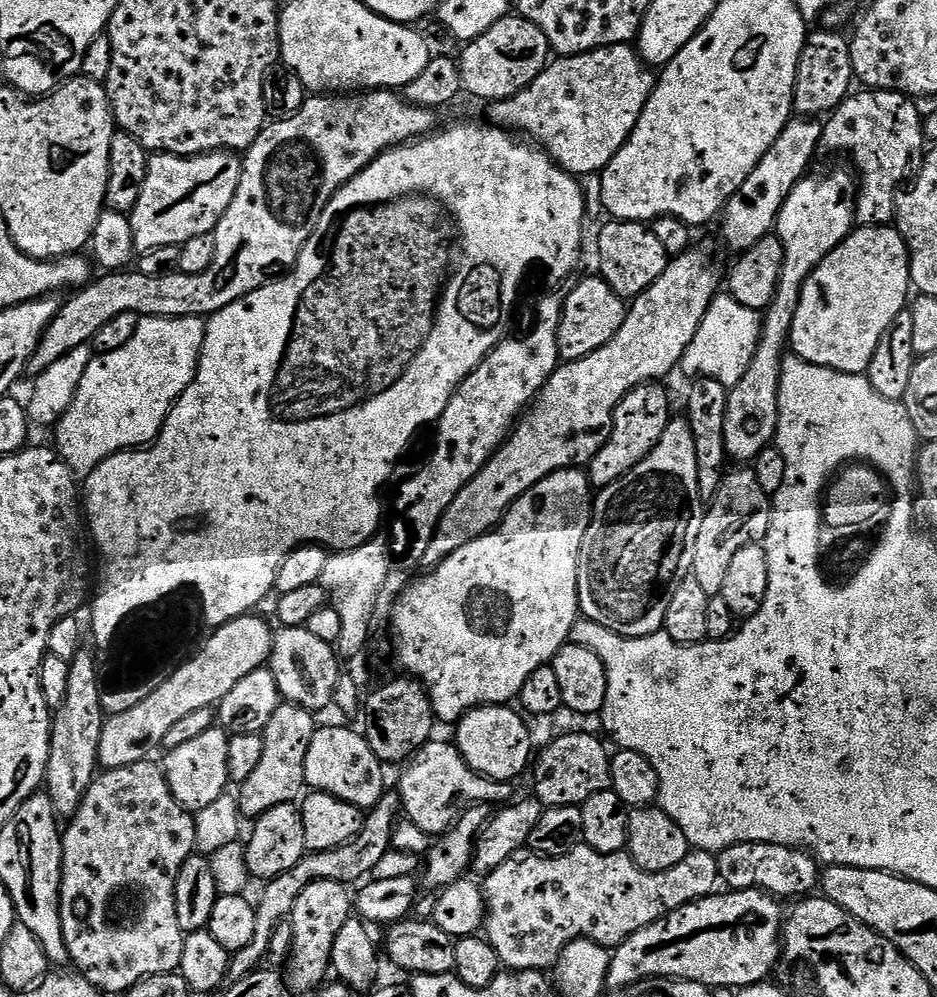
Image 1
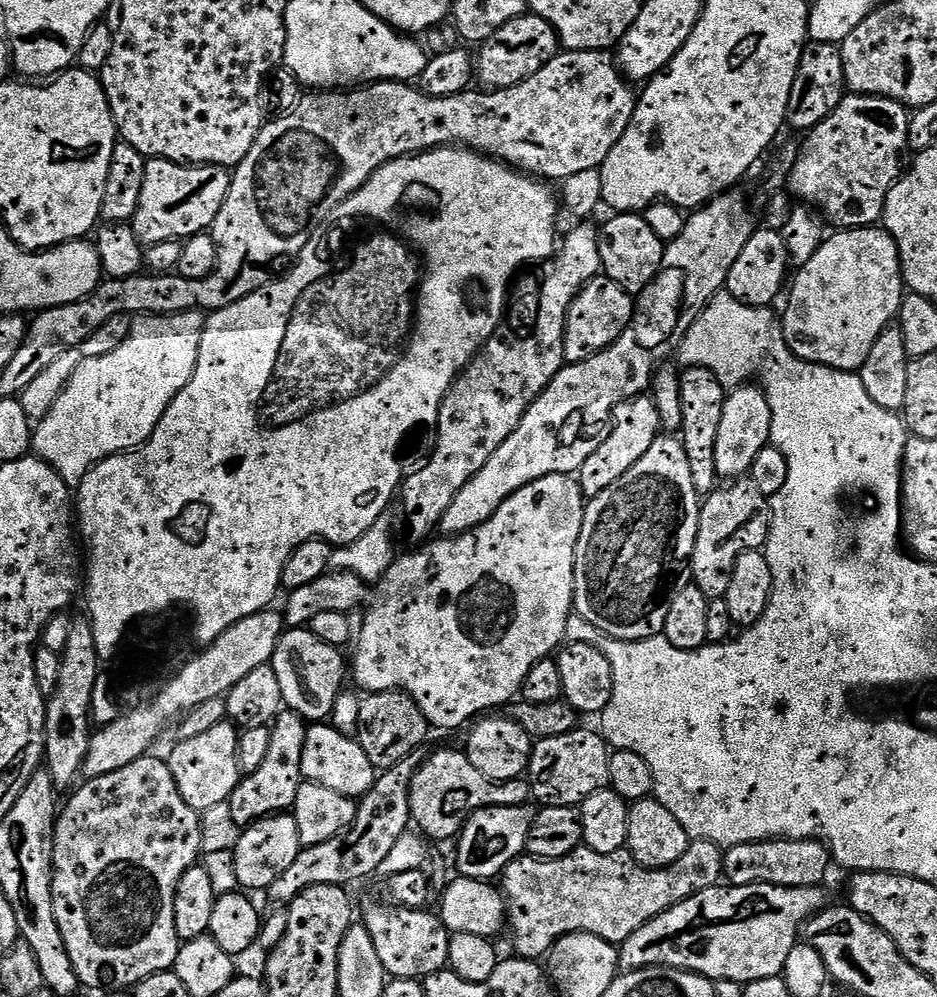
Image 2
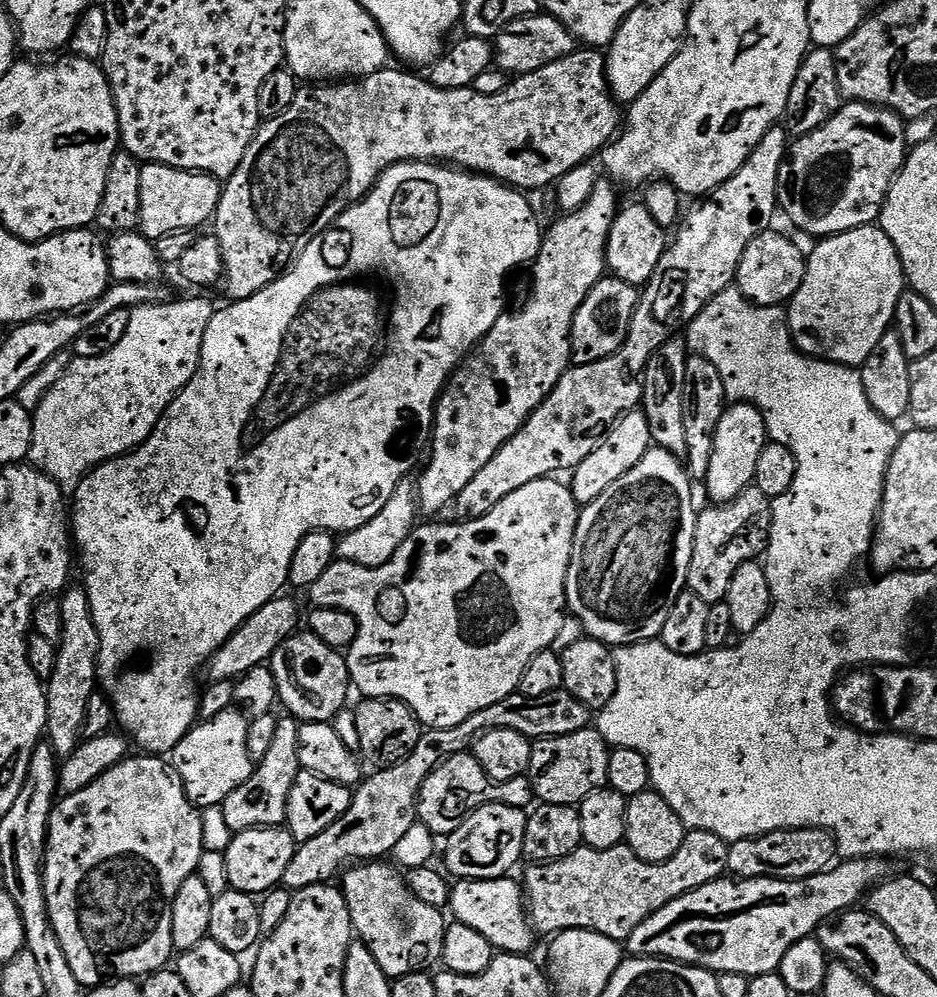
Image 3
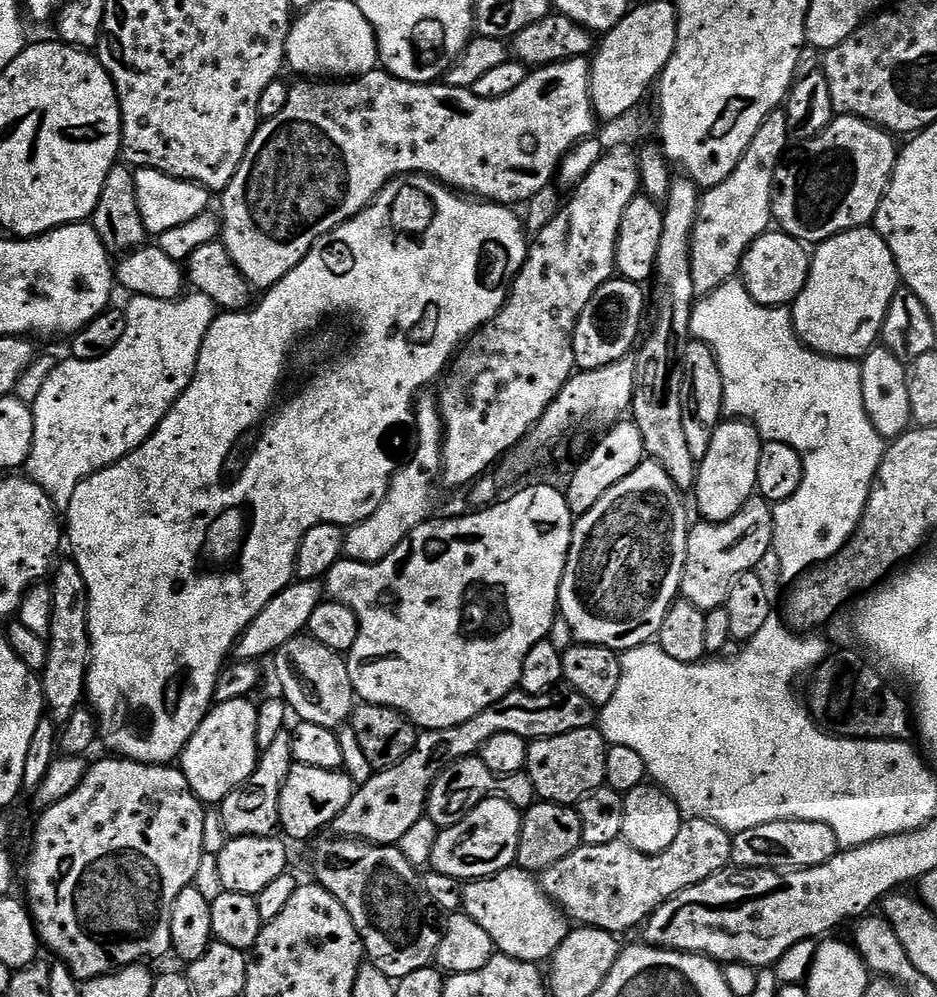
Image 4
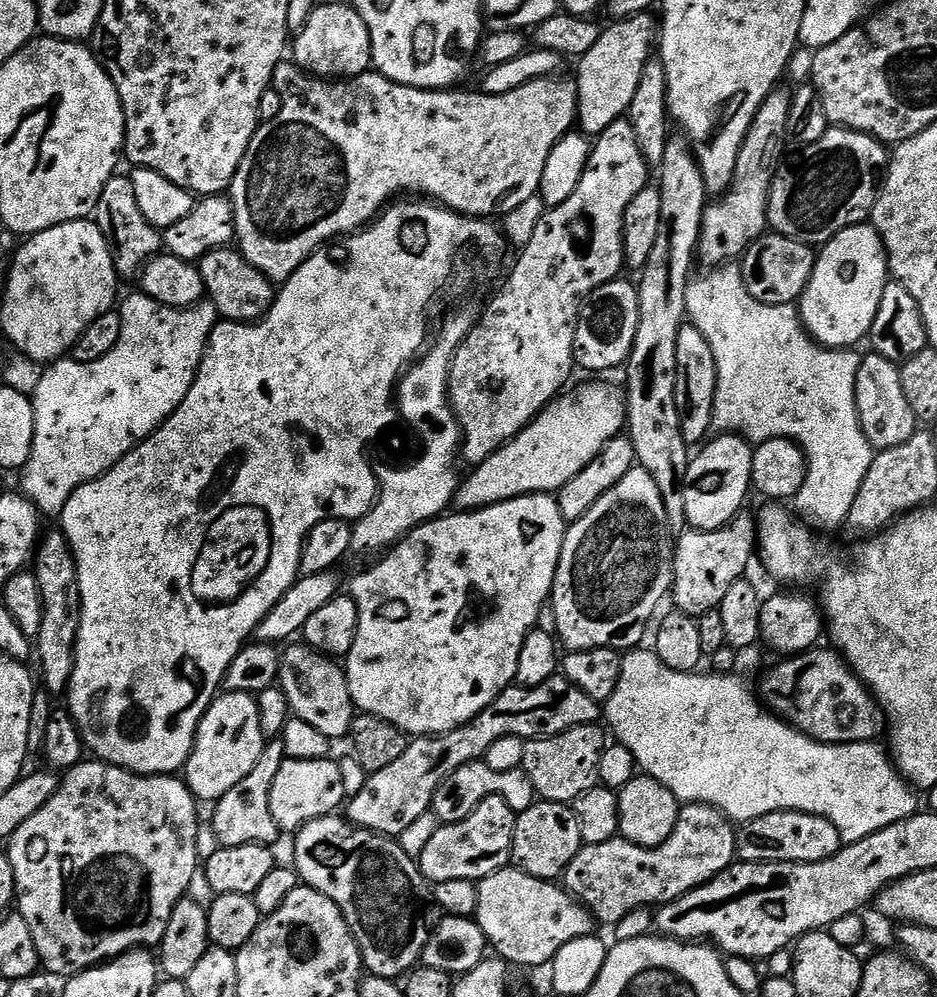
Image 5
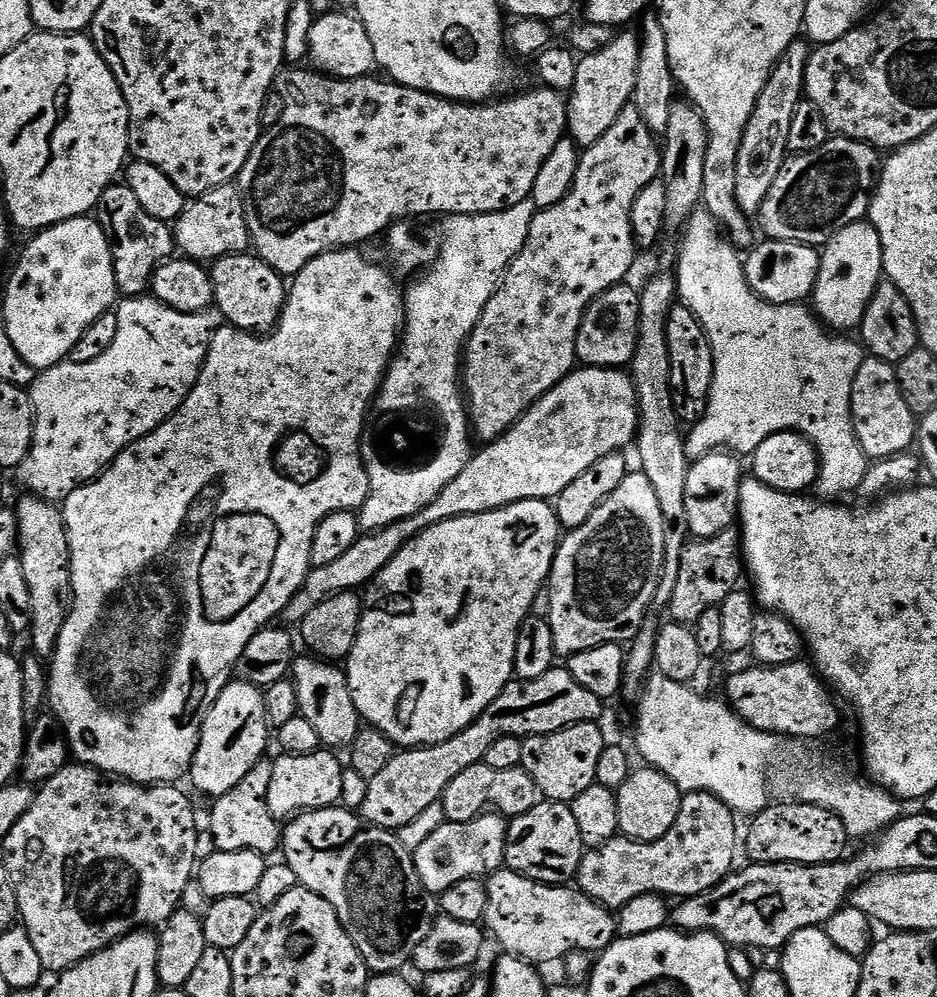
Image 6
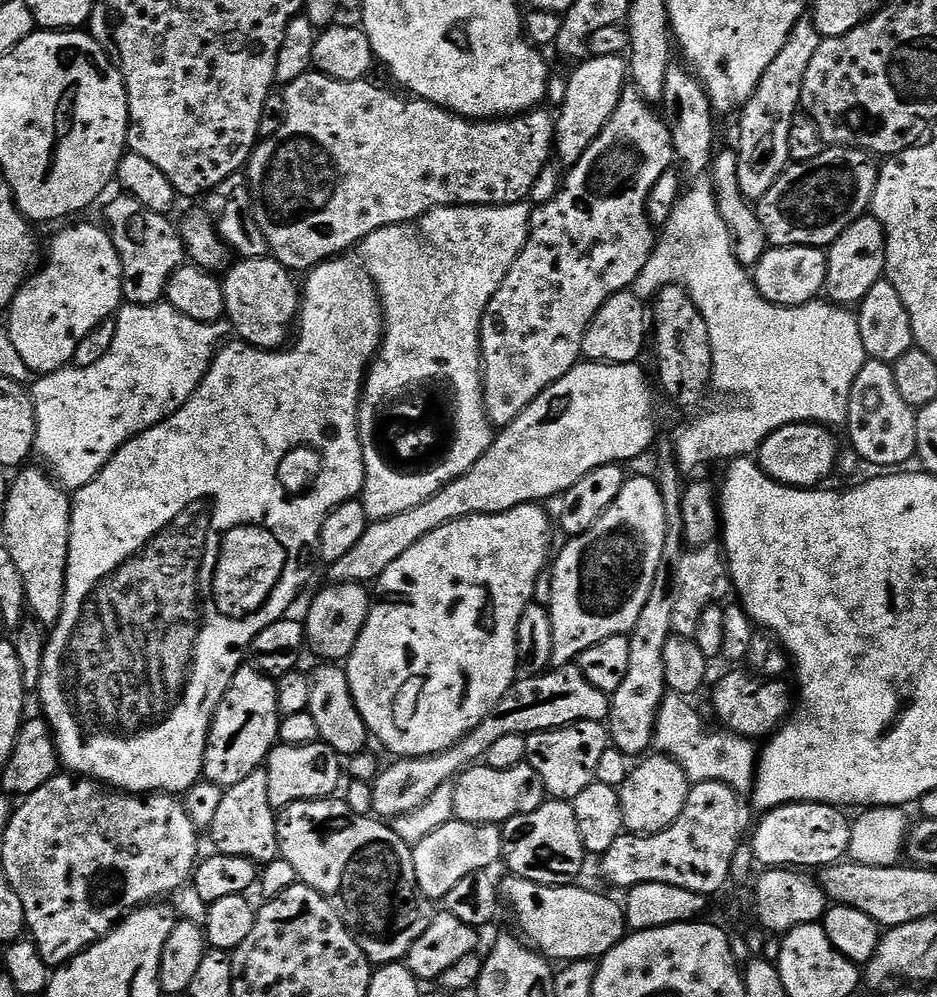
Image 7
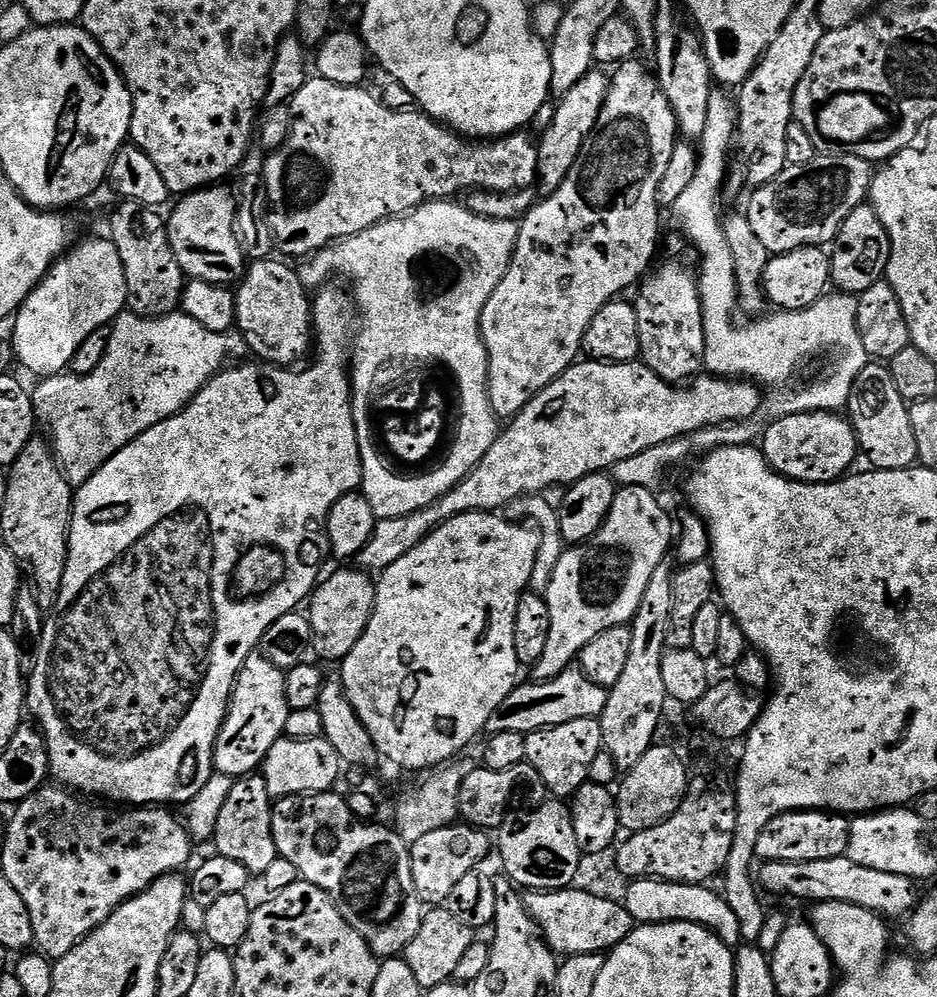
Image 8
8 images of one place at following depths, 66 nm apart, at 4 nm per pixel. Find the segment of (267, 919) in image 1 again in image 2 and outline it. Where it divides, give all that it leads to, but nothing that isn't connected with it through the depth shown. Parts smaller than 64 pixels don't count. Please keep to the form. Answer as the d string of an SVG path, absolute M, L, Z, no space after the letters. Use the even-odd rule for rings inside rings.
M423 751L411 752L402 762L393 768L385 768L376 777L371 790L362 797L356 809L356 821L340 835L330 838L330 842L322 842L313 848L304 848L294 858L294 866L281 874L278 882L274 882L266 890L277 900L277 905L291 904L302 890L310 890L310 886L323 884L339 884L349 886L355 880L364 880L367 876L376 876L379 873L386 854L402 838L404 832L409 831L412 824L412 811L410 810L410 786L414 774L419 770L426 759Z

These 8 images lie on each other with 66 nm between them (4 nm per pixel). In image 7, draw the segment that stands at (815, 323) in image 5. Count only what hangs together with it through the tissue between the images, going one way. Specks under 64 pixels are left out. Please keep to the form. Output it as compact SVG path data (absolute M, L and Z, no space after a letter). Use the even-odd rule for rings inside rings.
M865 214L853 222L849 228L827 249L828 283L826 296L833 304L856 306L866 294L870 294L870 286L884 276L884 228L875 216Z

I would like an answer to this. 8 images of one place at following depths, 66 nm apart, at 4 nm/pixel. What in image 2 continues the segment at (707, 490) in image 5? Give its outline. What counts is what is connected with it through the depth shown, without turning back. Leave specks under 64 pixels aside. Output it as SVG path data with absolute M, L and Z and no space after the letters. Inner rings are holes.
M741 386L725 395L722 423L719 426L719 444L716 447L717 477L744 478L754 466L754 458L769 447L772 438L772 415L764 389L759 386Z

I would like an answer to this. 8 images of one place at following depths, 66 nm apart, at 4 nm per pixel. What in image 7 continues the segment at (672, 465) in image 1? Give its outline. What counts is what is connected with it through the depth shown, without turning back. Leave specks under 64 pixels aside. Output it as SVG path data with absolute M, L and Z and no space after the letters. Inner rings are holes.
M633 475L631 478L625 479L618 498L606 509L602 514L602 518L598 518L598 522L594 522L594 526L590 526L590 530L584 533L583 536L571 537L567 541L568 545L557 556L555 553L554 563L550 568L553 588L553 600L550 605L552 625L554 626L553 665L559 666L573 663L576 657L582 654L582 650L590 650L590 646L598 646L598 642L604 641L605 638L628 636L632 633L634 626L638 622L638 614L642 614L642 606L646 606L646 598L650 598L650 586L654 586L654 574L658 574L658 562L662 562L662 542L666 542L666 514L664 513L664 499L660 493L659 484L656 483L653 477Z

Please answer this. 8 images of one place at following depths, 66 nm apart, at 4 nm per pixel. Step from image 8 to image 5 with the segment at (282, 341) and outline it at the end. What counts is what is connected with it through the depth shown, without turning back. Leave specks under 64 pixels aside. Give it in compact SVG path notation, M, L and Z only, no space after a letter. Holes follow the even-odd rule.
M235 247L219 248L210 254L206 254L198 261L198 267L202 274L207 299L216 307L217 313L224 320L235 320L238 324L251 324L272 309L272 303L276 301L277 294L273 281L266 279L257 268L248 264L244 255Z

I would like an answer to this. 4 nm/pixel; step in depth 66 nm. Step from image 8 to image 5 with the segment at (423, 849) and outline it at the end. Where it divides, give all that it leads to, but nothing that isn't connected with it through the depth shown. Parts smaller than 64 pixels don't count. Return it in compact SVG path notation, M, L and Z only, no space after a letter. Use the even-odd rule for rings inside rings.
M491 796L462 822L446 824L436 831L426 850L418 857L424 879L433 885L454 882L454 878L482 881L490 874L509 867L514 846L517 813L500 796Z

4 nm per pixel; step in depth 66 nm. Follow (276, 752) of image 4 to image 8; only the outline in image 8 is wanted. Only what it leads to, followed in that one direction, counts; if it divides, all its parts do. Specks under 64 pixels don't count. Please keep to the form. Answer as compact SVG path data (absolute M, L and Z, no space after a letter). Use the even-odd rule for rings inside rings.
M263 775L241 776L235 781L218 815L214 839L219 855L239 862L253 877L263 877L264 872L278 859L274 830L272 829L272 806L274 798L266 790Z

